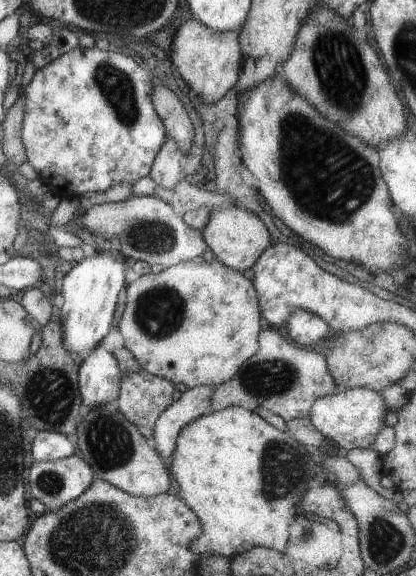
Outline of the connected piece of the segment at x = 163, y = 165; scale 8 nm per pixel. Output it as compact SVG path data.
M166 137L164 143L162 143L162 147L156 153L156 157L154 157L147 176L157 186L173 190L174 185L183 176L179 165L182 156L183 154L180 153L176 143L170 137Z

